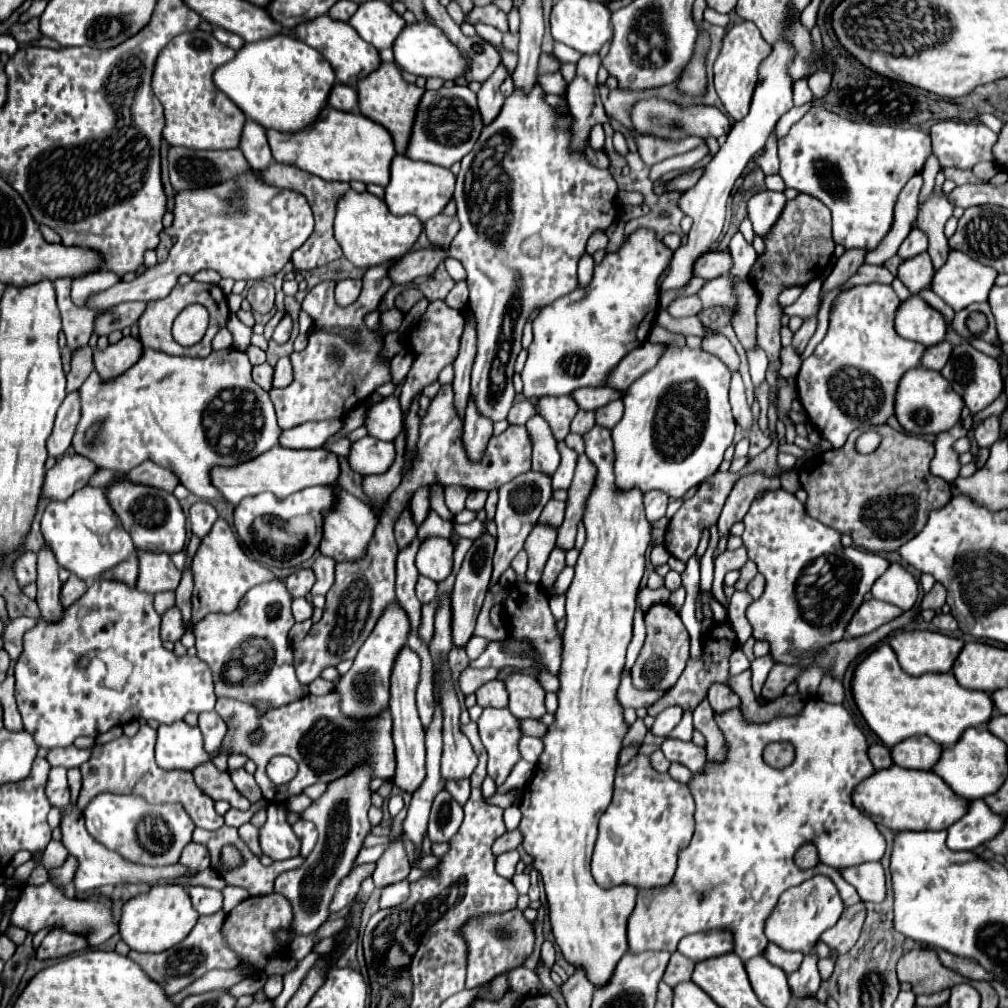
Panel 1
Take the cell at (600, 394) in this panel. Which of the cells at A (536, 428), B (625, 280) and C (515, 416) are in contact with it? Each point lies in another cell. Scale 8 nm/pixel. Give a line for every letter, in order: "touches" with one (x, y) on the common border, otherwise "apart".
A: apart
B: touches (588, 386)
C: apart

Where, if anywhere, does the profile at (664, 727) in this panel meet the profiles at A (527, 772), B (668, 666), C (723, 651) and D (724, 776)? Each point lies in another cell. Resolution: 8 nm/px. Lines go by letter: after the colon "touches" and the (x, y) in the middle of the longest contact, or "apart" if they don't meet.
A: apart
B: apart
C: touches (669, 707)
D: apart

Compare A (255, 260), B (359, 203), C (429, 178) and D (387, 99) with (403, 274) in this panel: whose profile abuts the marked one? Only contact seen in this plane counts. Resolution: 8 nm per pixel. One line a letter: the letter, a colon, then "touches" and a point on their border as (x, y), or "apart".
A: apart
B: touches (402, 256)
C: apart
D: apart

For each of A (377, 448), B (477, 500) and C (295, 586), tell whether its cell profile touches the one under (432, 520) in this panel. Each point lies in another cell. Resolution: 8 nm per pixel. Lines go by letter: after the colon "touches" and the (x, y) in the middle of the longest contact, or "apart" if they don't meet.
A: apart
B: apart
C: apart

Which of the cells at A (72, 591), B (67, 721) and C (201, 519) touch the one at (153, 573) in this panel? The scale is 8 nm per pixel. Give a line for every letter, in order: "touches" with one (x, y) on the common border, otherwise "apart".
A: apart
B: touches (144, 591)
C: apart

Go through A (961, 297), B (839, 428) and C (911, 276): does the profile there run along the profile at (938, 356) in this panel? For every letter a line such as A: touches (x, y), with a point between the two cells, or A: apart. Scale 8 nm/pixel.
A: apart
B: touches (922, 357)
C: apart

